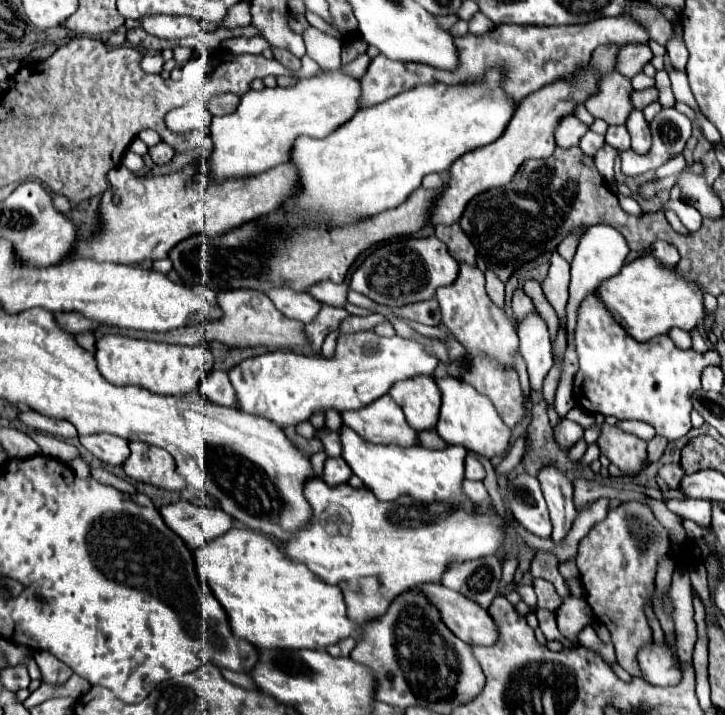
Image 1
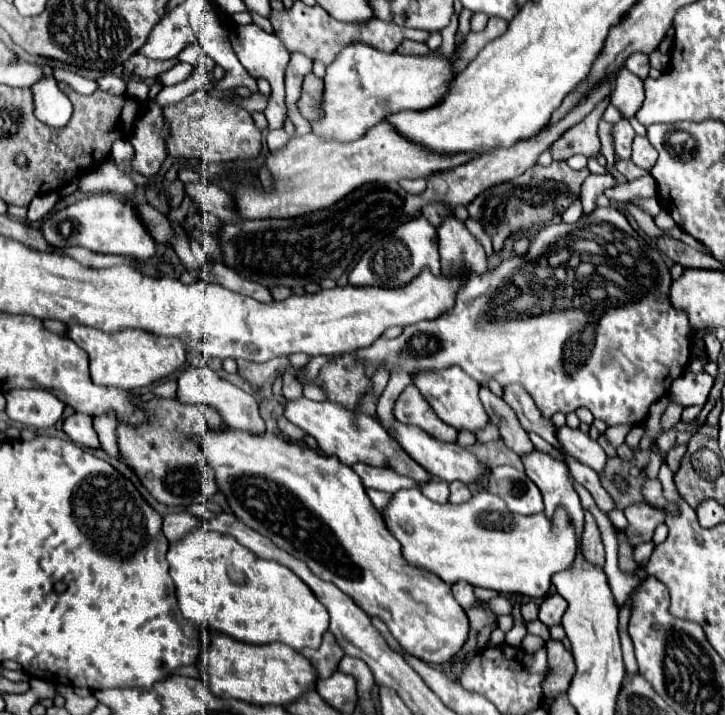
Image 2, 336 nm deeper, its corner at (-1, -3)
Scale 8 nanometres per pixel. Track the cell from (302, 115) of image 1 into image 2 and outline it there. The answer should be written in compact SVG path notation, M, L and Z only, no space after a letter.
M363 41L343 47L337 59L327 67L325 75L325 97L323 97L323 117L313 121L313 133L323 133L323 137L339 137L339 141L355 141L363 137L371 127L381 123L385 117L399 111L425 111L439 105L449 93L449 85L455 81L457 71L451 61L453 55L445 57L441 51L431 51L427 55L399 55L397 51L385 53Z

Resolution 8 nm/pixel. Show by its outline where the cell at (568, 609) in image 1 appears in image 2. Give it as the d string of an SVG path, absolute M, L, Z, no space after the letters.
M551 593L539 605L539 619L549 627L559 625L565 609L567 609L567 601L563 601L563 597L559 593Z

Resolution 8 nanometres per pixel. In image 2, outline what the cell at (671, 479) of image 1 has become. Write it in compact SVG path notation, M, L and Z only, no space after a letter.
M685 443L669 449L665 461L667 461L667 465L669 465L669 469L671 469L673 473L675 473L675 469L679 469L679 463L681 463L681 457L685 455L685 451L687 451L687 445L685 445Z

